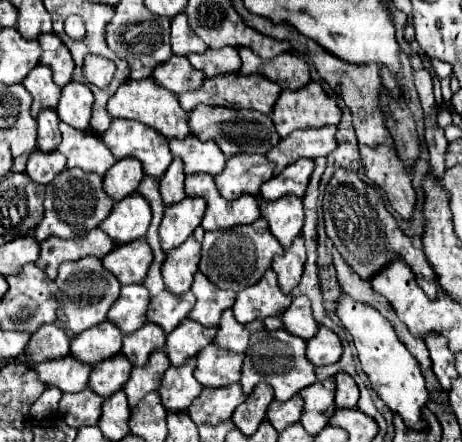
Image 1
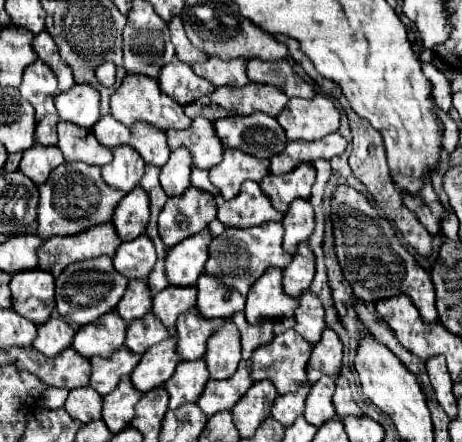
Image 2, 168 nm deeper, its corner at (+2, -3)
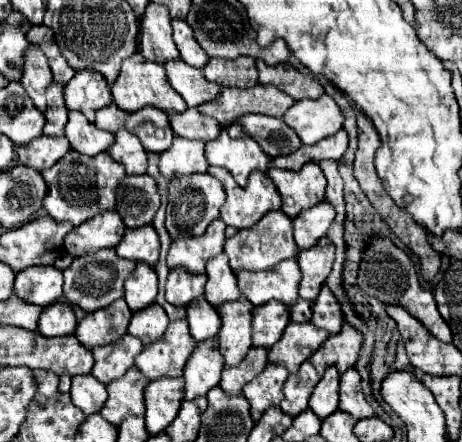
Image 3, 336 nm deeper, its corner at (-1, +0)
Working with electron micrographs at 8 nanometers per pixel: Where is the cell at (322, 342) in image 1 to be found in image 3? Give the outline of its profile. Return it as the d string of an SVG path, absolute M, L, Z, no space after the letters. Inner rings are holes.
M344 324L344 328L338 334L332 334L314 354L312 364L322 374L328 366L336 364L340 372L346 372L348 368L354 368L354 364L360 358L360 350L364 344L364 336L350 324Z

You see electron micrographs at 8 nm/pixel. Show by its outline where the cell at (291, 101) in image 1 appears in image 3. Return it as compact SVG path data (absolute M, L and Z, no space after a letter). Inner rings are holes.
M324 94L318 100L294 102L294 106L284 114L284 122L300 136L304 144L314 144L336 134L344 124L344 116L336 102Z

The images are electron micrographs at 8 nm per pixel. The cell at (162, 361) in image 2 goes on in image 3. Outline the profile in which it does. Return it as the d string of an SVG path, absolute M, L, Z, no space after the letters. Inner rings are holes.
M172 320L164 336L152 344L146 344L144 350L136 356L136 366L150 380L158 378L176 378L182 376L184 364L188 362L196 340L188 332L186 320Z

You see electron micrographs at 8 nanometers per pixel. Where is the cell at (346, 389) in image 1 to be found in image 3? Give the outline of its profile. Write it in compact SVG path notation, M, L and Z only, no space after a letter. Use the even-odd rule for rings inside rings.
M352 368L340 376L340 410L352 414L356 420L372 418L374 410L366 402L360 386L360 374Z

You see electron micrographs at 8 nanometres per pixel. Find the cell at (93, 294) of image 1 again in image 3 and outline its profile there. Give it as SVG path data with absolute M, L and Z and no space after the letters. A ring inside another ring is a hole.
M104 248L96 254L78 256L70 268L64 270L64 300L72 306L80 306L84 312L96 312L106 308L114 300L124 296L124 280L132 274L136 262L124 260L114 248Z

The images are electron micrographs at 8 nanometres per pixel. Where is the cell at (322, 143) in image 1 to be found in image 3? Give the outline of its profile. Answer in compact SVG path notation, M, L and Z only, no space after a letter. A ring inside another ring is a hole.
M340 128L336 134L310 144L310 146L302 146L300 150L296 150L296 154L292 156L280 156L280 158L272 158L268 162L268 168L284 168L284 170L300 170L304 164L308 162L320 162L324 158L330 160L340 160L344 156L348 148L348 134L344 128Z

